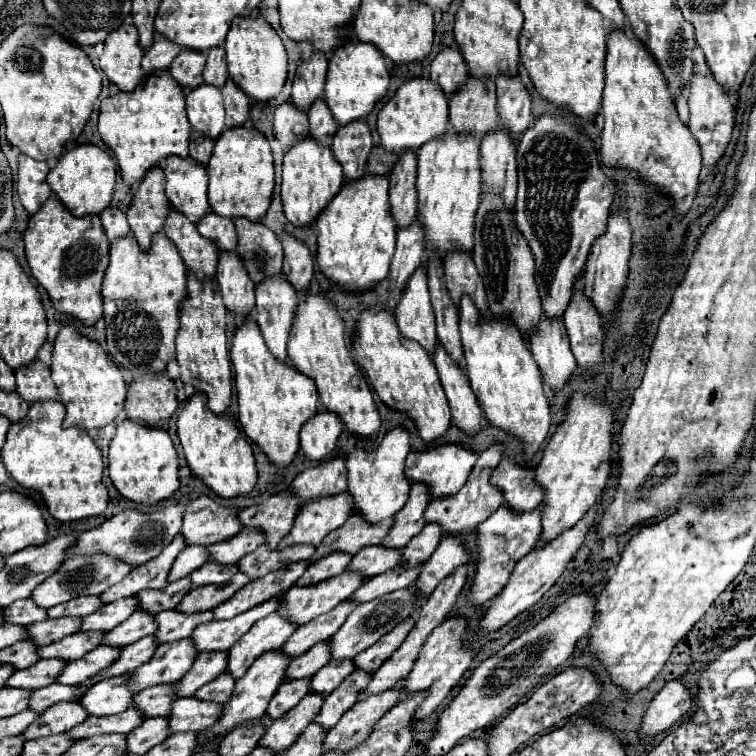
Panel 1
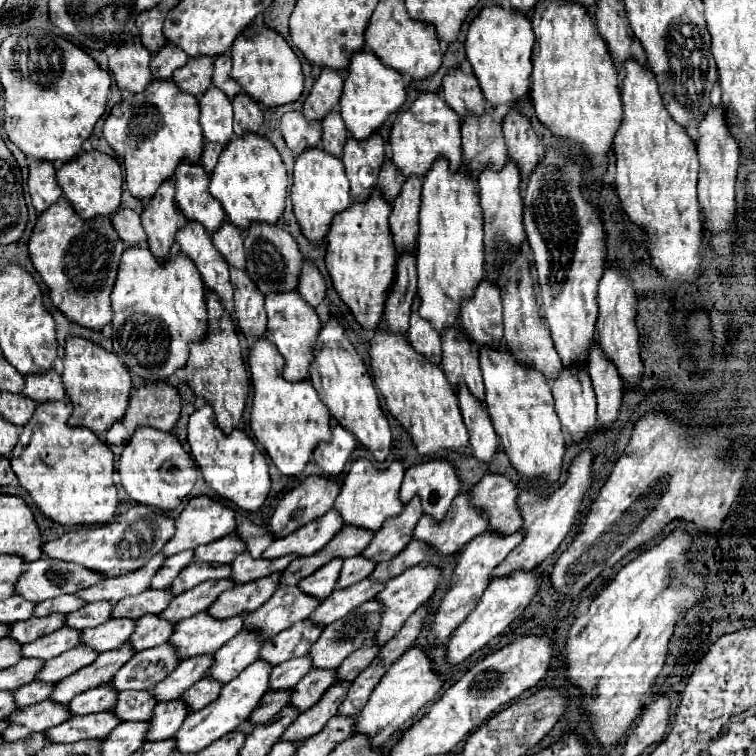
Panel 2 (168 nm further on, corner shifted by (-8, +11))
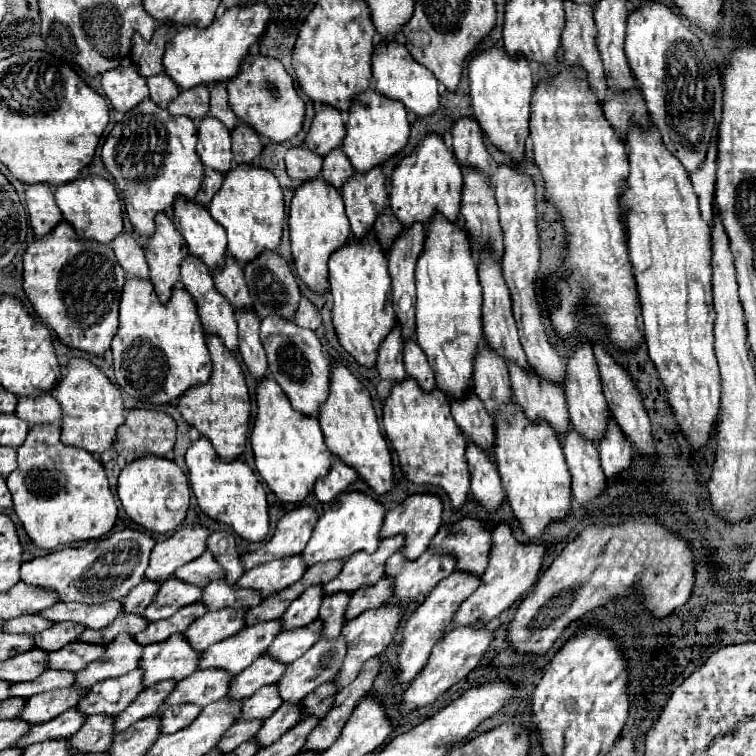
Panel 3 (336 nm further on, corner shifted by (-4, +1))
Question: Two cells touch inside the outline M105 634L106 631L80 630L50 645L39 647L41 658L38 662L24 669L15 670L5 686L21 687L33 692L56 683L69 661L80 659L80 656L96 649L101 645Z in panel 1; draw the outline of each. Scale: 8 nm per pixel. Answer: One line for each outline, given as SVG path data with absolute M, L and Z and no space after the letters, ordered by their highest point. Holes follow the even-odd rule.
M78 631L73 635L64 636L63 639L39 647L39 656L41 658L65 659L65 661L75 661L80 656L88 654L96 647L101 645L106 631Z
M40 658L37 663L24 669L15 670L5 686L37 691L56 683L61 672L68 666L65 659Z

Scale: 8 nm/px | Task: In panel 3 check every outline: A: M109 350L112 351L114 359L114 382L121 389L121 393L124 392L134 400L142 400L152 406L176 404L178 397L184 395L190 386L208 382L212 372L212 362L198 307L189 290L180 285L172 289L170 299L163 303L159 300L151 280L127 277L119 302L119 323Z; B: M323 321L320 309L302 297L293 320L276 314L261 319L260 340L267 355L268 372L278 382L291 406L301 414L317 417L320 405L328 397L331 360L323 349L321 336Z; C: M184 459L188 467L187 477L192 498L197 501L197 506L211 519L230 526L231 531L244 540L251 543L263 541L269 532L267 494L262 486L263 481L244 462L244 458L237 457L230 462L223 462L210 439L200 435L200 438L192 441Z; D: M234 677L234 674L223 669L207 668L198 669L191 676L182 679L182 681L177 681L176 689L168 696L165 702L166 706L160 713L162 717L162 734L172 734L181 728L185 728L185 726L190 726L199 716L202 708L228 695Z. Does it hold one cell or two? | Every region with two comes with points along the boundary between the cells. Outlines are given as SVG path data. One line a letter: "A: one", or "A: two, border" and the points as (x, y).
A: one
B: two, border (293, 321), (306, 327), (318, 332)
C: one
D: two, border (166, 706), (191, 702), (201, 708)

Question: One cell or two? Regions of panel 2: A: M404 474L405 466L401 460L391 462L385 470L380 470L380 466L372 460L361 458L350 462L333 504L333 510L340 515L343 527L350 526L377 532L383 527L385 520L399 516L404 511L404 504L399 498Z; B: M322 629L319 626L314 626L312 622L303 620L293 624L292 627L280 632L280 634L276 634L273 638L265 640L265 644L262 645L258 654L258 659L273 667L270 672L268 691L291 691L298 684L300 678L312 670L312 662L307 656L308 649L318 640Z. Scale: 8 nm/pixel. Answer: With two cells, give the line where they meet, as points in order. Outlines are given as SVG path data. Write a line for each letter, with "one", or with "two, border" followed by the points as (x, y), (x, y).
A: one
B: two, border (306, 655), (291, 657), (272, 666)

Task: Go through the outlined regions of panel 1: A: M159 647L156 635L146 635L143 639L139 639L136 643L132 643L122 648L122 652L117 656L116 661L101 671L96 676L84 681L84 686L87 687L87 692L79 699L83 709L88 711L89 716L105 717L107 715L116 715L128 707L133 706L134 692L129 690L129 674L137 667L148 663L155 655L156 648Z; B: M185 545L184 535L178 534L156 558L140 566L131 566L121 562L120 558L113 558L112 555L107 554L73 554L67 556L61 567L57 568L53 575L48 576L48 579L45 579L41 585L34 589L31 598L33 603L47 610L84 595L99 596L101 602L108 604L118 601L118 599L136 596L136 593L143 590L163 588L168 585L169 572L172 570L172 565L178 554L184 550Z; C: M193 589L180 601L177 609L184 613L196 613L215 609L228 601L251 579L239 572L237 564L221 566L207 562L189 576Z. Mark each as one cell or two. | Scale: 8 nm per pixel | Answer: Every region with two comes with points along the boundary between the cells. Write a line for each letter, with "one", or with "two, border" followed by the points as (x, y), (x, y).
A: two, border (128, 674), (123, 672), (111, 677), (102, 678), (87, 688)
B: two, border (135, 566), (122, 580), (112, 584), (98, 595)
C: two, border (239, 572), (236, 572), (226, 582), (219, 584), (206, 583), (193, 588)

